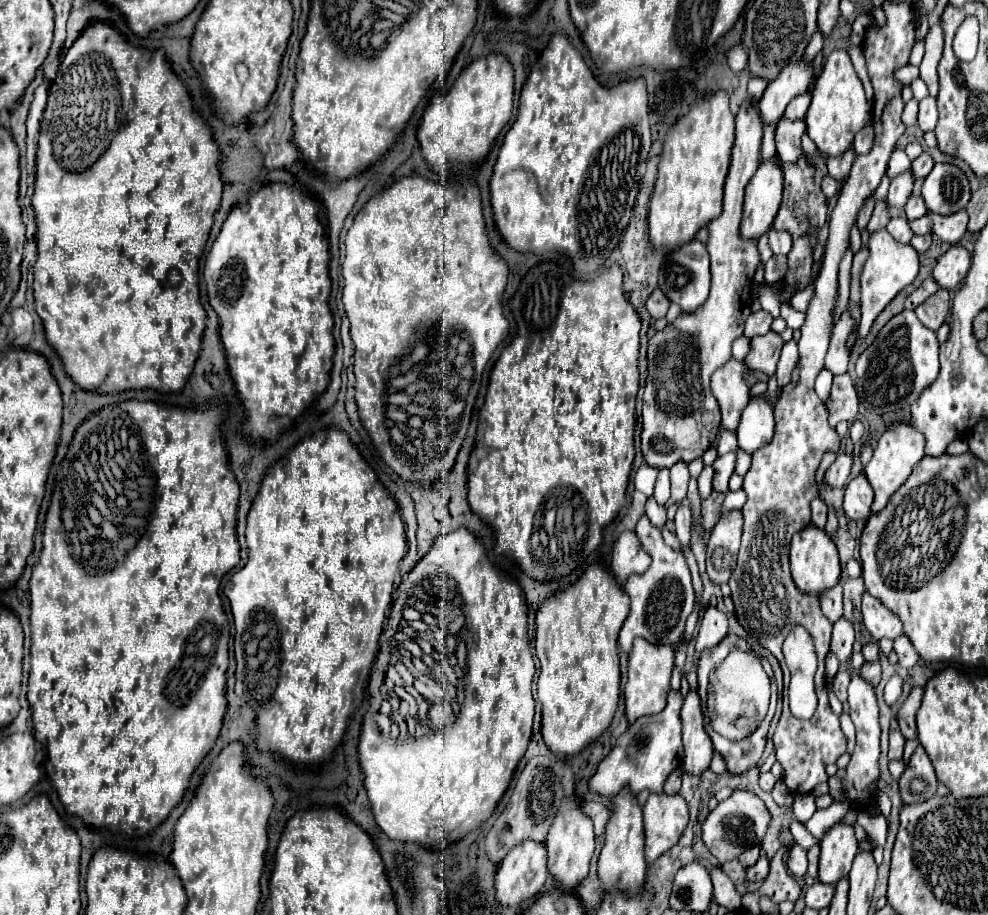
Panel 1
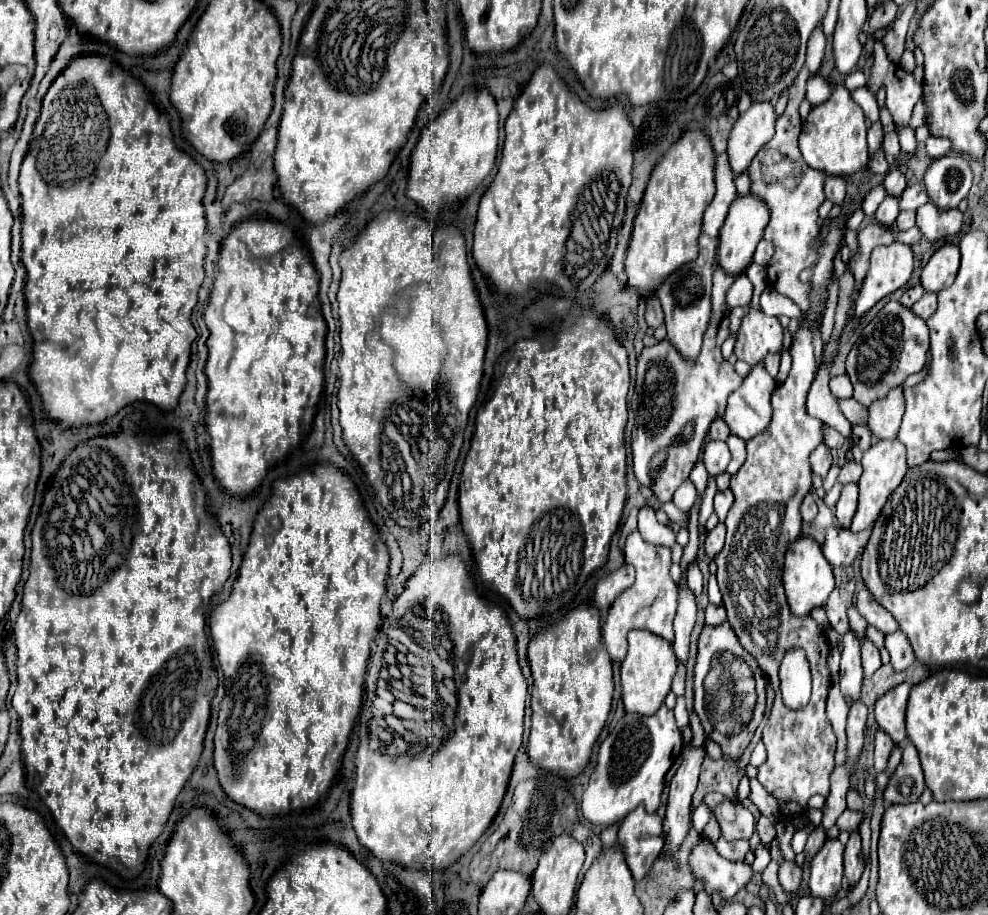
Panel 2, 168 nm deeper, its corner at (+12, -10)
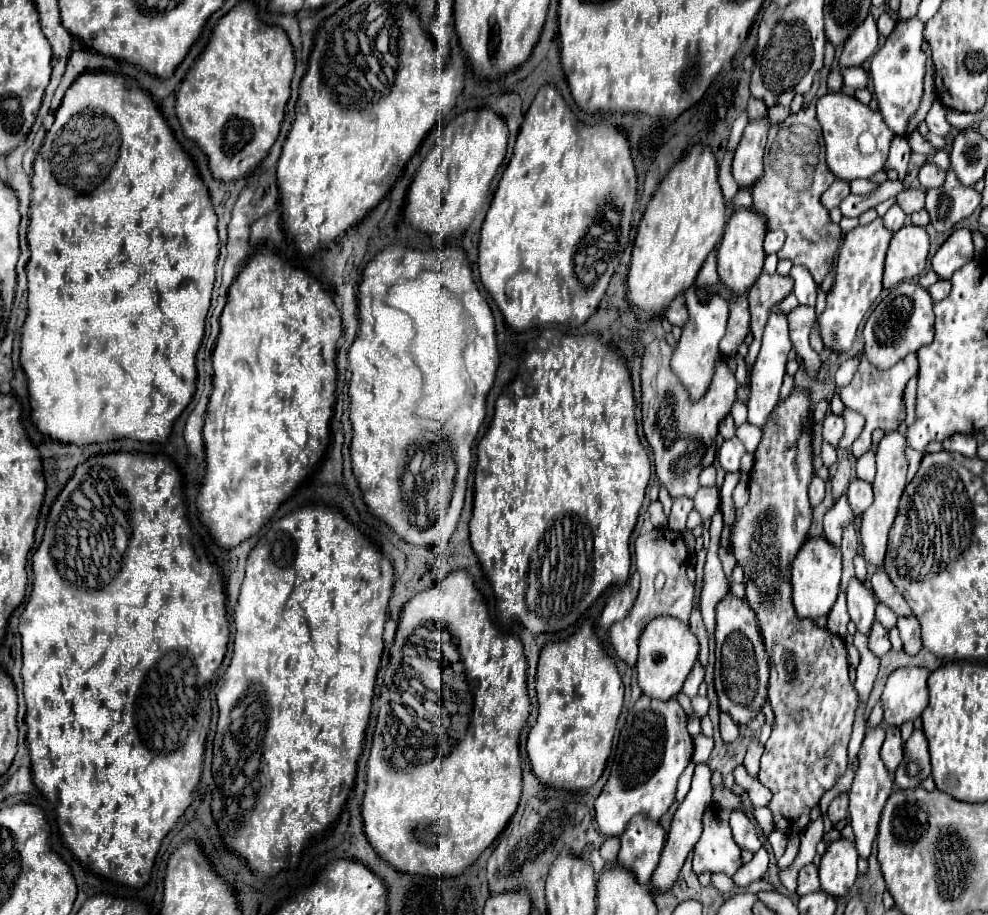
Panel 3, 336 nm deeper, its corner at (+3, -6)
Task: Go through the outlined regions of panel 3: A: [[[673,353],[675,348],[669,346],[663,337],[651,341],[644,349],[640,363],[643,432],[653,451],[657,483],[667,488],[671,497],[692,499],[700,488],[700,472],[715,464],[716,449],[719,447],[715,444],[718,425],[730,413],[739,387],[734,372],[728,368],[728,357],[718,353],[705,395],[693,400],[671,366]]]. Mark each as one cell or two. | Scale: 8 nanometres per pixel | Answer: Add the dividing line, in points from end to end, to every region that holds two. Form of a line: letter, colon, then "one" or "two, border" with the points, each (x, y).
A: one

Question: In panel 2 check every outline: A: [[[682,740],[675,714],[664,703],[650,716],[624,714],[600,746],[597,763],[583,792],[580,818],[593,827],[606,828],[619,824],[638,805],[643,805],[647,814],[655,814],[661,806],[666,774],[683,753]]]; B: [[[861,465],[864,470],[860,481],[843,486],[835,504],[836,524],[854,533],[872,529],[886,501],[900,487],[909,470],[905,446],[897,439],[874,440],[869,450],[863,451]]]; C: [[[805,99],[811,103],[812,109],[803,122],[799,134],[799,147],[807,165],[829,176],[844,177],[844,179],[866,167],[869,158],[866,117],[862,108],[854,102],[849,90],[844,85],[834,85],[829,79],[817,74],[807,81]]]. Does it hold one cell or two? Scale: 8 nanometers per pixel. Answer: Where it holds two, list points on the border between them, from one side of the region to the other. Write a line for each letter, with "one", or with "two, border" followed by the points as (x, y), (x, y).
A: one
B: two, border (857, 483), (858, 503), (849, 529)
C: two, border (833, 84), (829, 96), (818, 105), (812, 107)

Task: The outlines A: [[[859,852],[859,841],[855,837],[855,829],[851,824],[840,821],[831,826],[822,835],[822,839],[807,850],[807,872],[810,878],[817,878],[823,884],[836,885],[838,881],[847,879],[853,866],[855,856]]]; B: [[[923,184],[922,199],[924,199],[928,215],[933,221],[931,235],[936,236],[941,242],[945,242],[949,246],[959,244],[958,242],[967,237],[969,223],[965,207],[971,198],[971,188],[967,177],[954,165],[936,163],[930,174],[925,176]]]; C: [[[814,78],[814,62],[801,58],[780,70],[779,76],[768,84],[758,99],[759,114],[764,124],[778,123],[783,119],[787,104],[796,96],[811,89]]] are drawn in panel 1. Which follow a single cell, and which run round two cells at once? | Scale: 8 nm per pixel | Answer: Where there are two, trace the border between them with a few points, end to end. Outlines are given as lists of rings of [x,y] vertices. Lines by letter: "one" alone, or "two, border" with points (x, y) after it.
A: two, border (818, 842), (818, 860), (817, 877)
B: two, border (964, 209), (948, 215), (940, 215), (935, 212), (928, 213)
C: one

